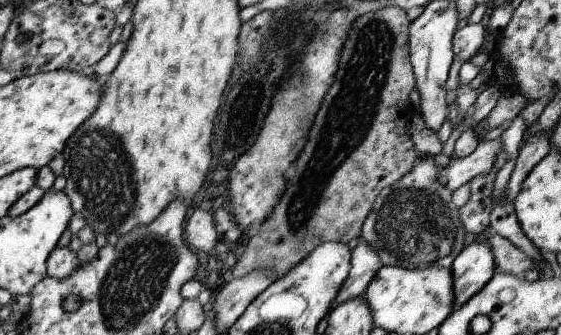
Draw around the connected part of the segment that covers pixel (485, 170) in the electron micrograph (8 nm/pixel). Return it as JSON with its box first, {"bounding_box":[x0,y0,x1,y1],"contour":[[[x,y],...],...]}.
{"bounding_box":[439,138,504,192],"contour":[[[501,138],[479,142],[477,149],[468,157],[451,159],[450,164],[442,169],[439,182],[454,192],[476,176],[488,175],[502,150],[504,144]]]}

